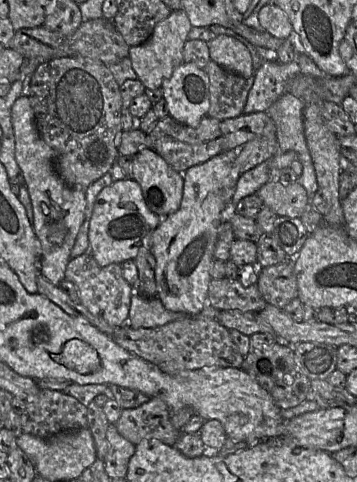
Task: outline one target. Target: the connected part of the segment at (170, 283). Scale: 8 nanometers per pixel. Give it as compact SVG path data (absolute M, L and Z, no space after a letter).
M237 150L222 152L208 161L190 167L183 172L183 194L178 210L162 218L151 238L150 252L155 259L155 281L157 297L163 306L173 312L188 316L198 315L208 304L208 286L211 279L210 268L214 260L214 248L218 228L223 222L223 211L231 201L240 177L235 166Z

